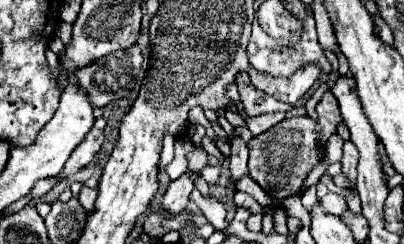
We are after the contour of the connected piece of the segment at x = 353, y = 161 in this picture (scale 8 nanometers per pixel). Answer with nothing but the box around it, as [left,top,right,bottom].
[342,140,358,190]

